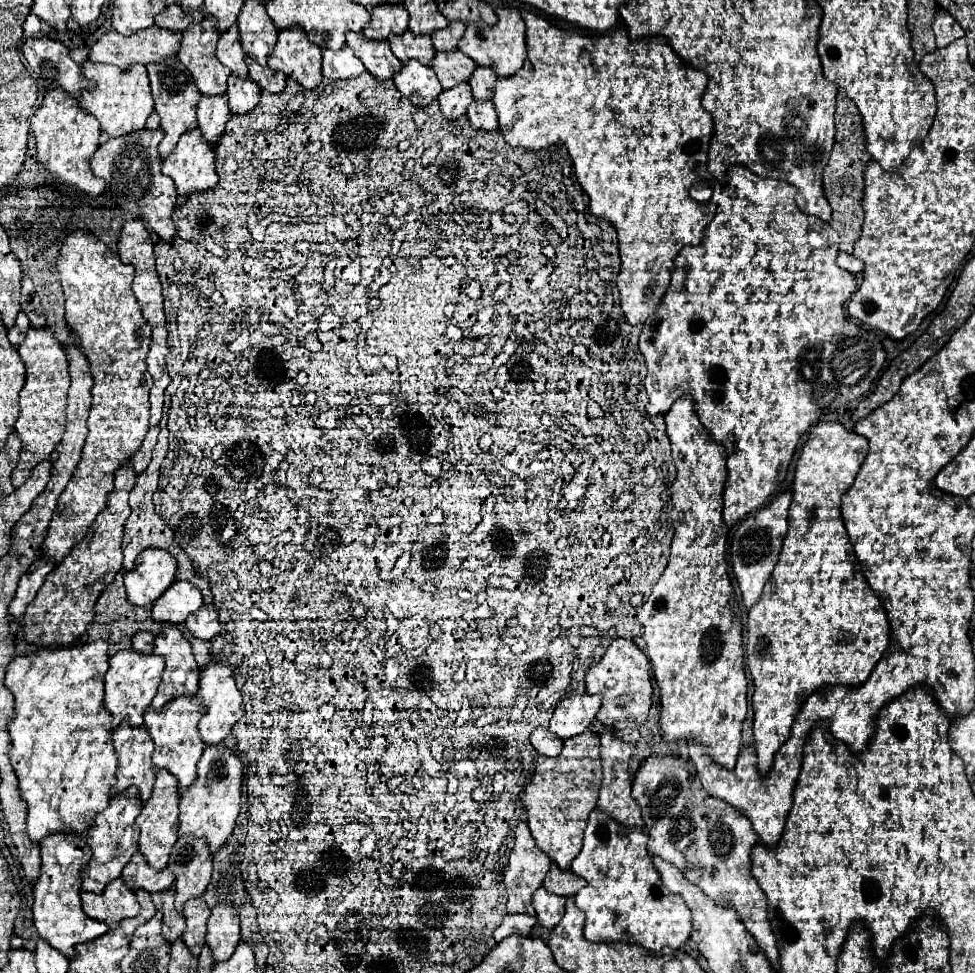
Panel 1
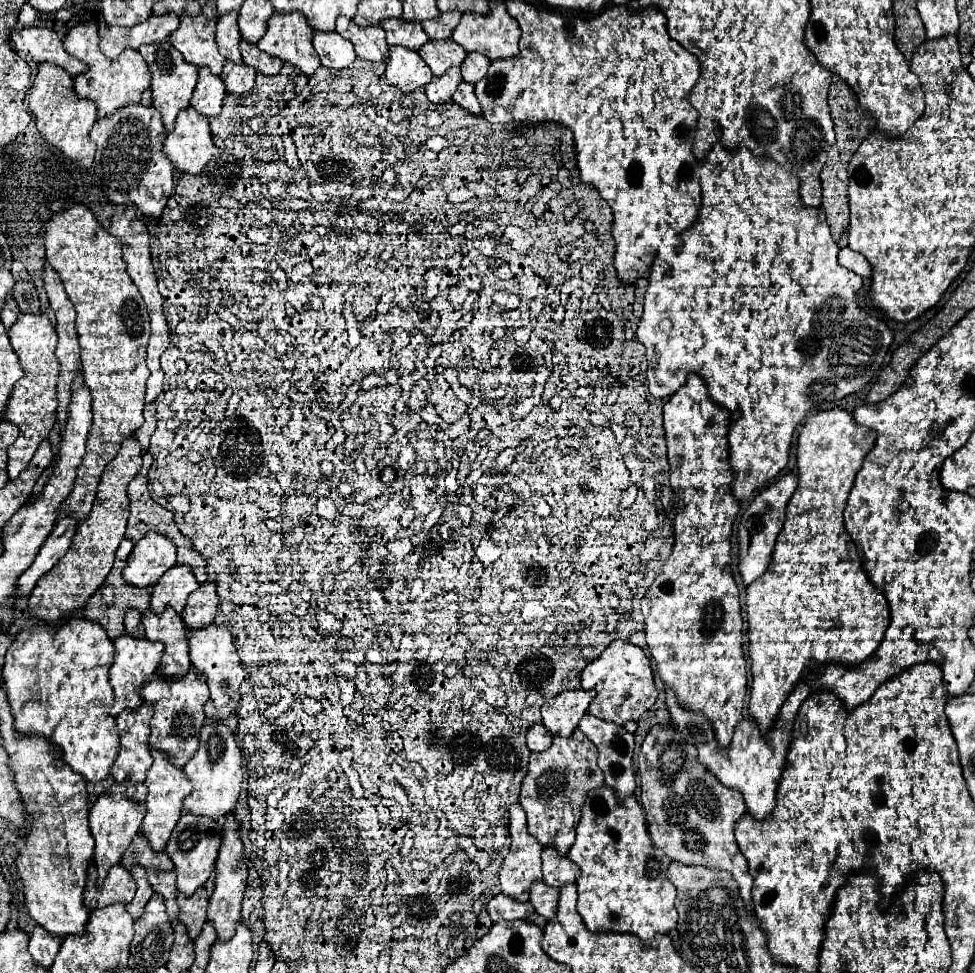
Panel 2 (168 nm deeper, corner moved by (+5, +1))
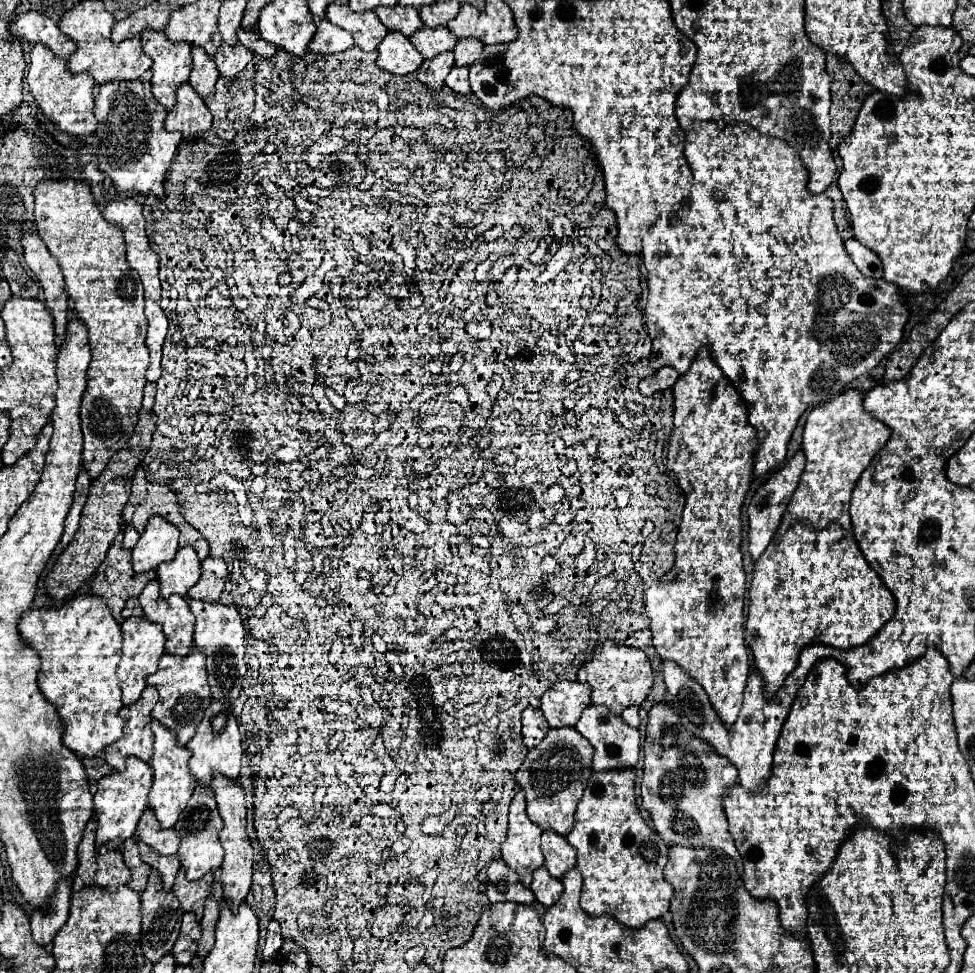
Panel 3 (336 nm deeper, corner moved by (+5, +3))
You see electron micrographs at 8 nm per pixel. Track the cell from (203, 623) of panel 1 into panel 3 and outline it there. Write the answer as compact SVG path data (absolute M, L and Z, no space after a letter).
M208 556L202 562L202 576L196 582L196 586L192 586L192 590L188 592L188 598L192 596L196 600L218 600L224 590L226 576L228 576L226 562L222 558Z

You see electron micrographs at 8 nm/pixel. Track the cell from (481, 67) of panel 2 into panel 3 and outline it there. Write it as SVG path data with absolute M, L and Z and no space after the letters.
M458 38L456 48L452 50L456 66L470 66L474 60L480 58L482 48L484 44L480 44L480 40L476 38Z

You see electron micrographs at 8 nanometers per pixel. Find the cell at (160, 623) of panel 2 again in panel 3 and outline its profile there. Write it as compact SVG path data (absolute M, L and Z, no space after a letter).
M152 580L140 594L140 606L150 622L162 624L166 634L166 652L186 656L194 644L192 642L194 616L192 610L188 608L188 602L182 596L162 598L158 580Z

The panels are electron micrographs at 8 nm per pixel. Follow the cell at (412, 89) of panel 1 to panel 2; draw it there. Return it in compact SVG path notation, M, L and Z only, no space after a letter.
M396 46L390 48L386 78L392 86L400 88L404 94L410 94L418 88L424 88L434 78L434 74L426 66L426 62L418 56L418 52Z

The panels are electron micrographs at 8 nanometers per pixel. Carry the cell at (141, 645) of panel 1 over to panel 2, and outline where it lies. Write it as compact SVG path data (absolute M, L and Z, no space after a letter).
M130 610L124 618L124 624L126 624L126 632L136 636L136 638L142 638L144 636L144 626L140 622L140 614L136 610Z

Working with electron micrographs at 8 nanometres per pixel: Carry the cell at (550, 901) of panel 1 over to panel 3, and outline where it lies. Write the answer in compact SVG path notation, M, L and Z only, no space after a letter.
M542 866L540 870L534 872L534 880L532 880L530 888L532 888L536 900L548 908L558 900L560 892L562 892L562 882L558 878L550 876L550 872Z

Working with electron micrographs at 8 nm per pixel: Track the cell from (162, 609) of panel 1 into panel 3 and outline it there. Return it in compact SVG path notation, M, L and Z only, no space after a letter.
M182 546L174 560L164 562L156 568L162 596L180 594L186 596L188 590L200 580L200 560L192 546Z

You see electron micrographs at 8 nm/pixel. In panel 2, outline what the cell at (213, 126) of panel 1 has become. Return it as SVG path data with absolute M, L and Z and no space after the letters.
M200 68L198 84L192 94L190 106L204 114L206 118L216 118L222 112L222 100L226 96L226 86L220 82L220 76L214 76L208 68Z

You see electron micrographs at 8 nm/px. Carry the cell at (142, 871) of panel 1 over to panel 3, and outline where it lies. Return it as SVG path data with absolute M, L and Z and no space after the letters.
M152 808L144 810L144 814L138 822L136 834L142 838L144 844L148 844L150 848L154 848L156 852L166 854L166 856L176 854L176 850L180 846L180 834L174 828L160 828L160 822L156 820Z

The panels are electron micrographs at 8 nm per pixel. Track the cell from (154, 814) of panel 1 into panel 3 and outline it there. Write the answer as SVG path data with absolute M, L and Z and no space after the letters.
M158 720L152 722L152 730L154 730L154 756L152 756L154 784L148 794L148 804L154 808L156 818L162 824L162 828L172 828L196 788L196 778L192 776L192 772L188 768L190 752L186 746L178 746L176 732L162 726Z

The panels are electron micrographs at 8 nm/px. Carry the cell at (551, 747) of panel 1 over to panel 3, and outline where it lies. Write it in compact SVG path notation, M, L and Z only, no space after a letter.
M526 708L522 712L522 742L532 748L542 742L542 738L548 732L548 722L544 720L544 714L540 708Z

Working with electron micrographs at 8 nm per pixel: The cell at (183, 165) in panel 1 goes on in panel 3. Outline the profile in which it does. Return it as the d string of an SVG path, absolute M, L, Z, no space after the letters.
M186 82L176 92L176 106L168 112L164 126L168 132L182 132L184 140L194 140L200 132L206 132L212 124L212 114L204 100Z

